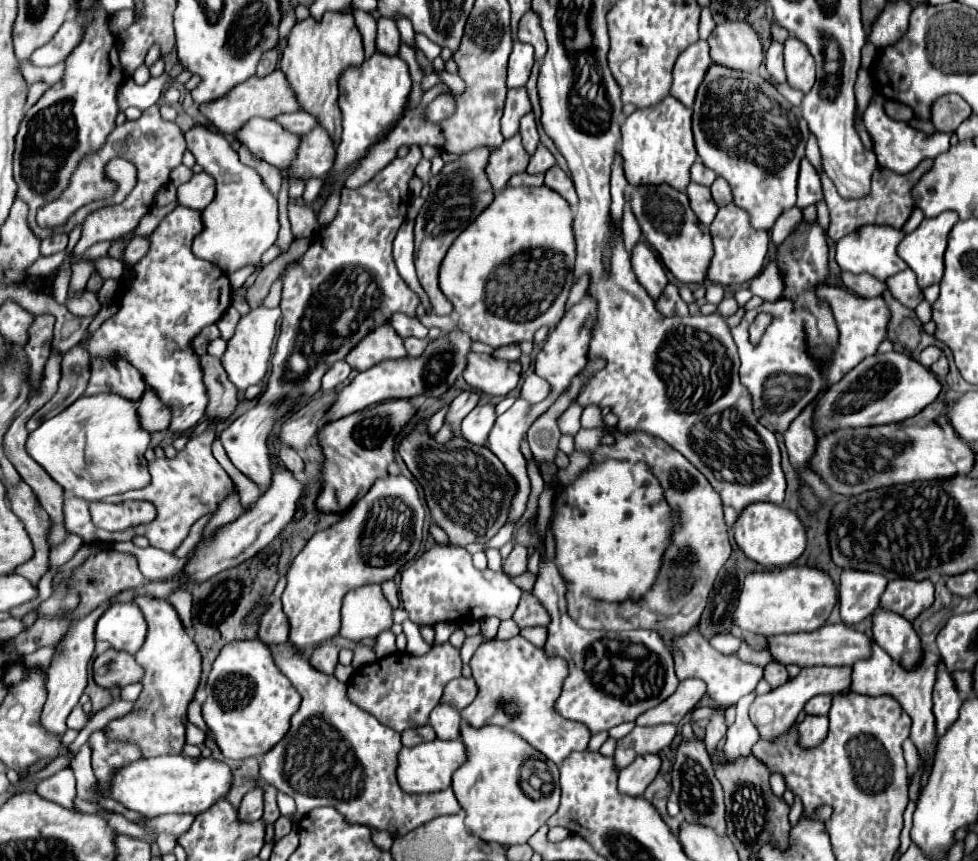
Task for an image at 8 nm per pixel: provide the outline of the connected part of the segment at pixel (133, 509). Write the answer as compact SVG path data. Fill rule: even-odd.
M125 501L121 505L91 503L93 523L108 531L123 531L133 525L151 523L155 519L155 505L149 501Z

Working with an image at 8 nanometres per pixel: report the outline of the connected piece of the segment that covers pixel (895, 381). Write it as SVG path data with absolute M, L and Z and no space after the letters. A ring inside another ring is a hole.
M897 351L875 353L871 357L865 357L839 383L831 385L823 397L817 399L817 405L813 409L813 431L817 437L823 437L829 431L845 427L857 429L899 423L923 411L937 399L939 391L941 383L919 361Z

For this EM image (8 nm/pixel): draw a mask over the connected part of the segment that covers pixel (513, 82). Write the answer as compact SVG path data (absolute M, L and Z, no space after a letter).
M513 43L513 51L509 57L509 75L507 87L523 87L529 79L533 67L533 47L529 43Z

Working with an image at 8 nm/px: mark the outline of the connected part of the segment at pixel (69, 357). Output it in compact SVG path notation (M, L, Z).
M77 345L77 347L73 347L71 351L67 351L63 355L59 389L53 395L53 399L49 399L43 405L43 409L39 409L29 419L29 429L37 429L45 419L55 417L57 413L61 413L63 409L67 409L73 401L77 401L83 395L85 387L87 387L87 379L89 379L87 351L83 351L83 347Z

